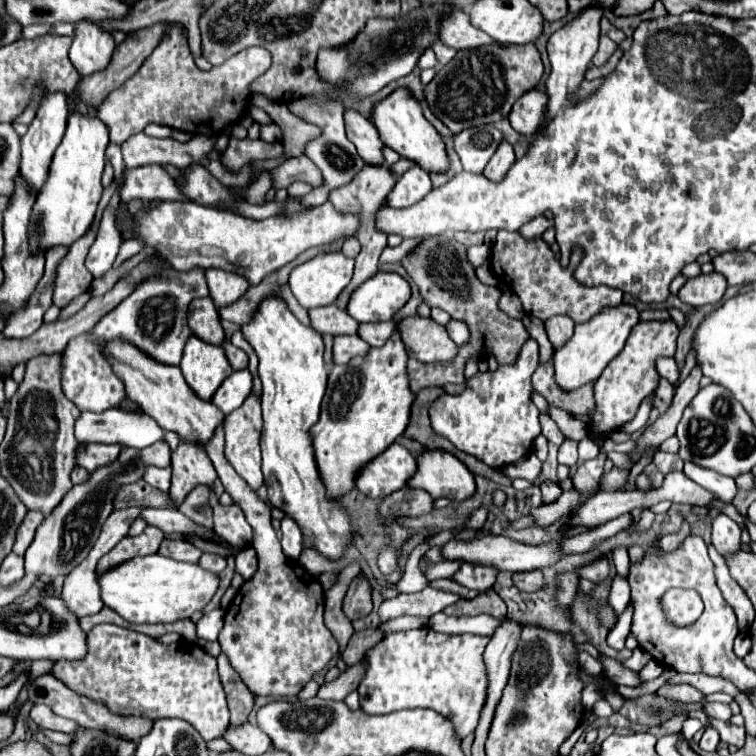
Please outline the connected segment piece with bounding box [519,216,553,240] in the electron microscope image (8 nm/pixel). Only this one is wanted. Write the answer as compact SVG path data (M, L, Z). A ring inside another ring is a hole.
M539 216L539 218L523 224L523 226L519 228L519 234L521 234L523 238L527 238L527 240L533 240L533 238L539 238L539 236L541 236L547 228L551 228L551 226L553 226L551 220L547 220L545 216Z

